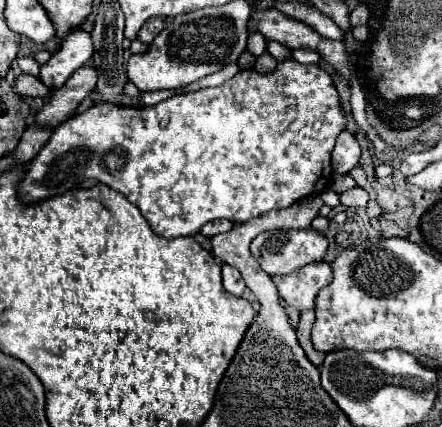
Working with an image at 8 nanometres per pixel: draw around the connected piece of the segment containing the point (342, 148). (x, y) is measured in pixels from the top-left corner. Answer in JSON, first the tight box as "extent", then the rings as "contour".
{"extent":[333,130,361,174],"contour":[[[343,130],[337,138],[335,150],[333,150],[333,170],[335,174],[347,174],[353,166],[357,166],[361,156],[361,148],[359,142],[355,140],[355,136],[349,130]]]}

